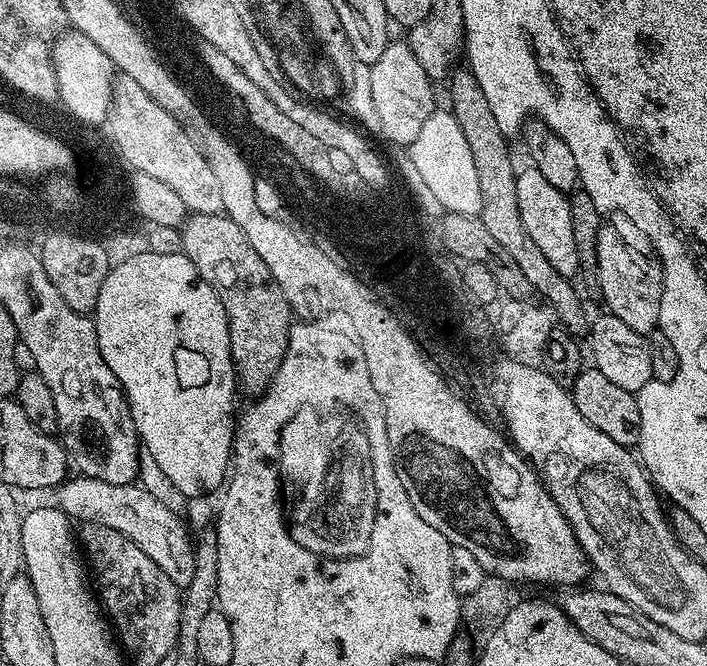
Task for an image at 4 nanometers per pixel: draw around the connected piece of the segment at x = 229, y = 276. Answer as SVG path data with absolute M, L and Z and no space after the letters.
M192 214L180 228L184 255L194 262L201 278L216 291L226 310L230 330L230 354L241 389L263 393L271 384L288 345L294 313L266 263L251 246L246 234L225 214Z

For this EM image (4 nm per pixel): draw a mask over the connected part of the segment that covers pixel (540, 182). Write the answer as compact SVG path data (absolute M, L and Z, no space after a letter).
M521 167L516 173L518 209L526 234L538 249L542 250L544 257L554 266L558 274L572 278L579 273L580 266L577 247L574 246L569 197L560 190L554 190L554 186L546 182L546 177L536 167L527 167L524 169Z

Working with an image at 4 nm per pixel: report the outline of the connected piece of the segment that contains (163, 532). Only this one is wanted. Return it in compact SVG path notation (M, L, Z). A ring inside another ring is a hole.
M73 475L55 489L55 503L60 511L65 512L73 521L80 520L84 524L101 524L110 530L118 530L146 558L151 558L157 566L162 566L166 578L174 582L181 590L193 581L195 572L195 547L193 537L184 529L183 519L174 510L158 502L154 495L144 487L130 484L111 484L98 482L98 478Z

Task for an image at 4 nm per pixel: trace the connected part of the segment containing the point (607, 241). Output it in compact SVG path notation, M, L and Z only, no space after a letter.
M601 223L597 236L597 268L595 283L600 283L604 308L626 322L630 329L643 334L656 332L660 322L664 269L651 251L639 248L627 240L614 225Z

